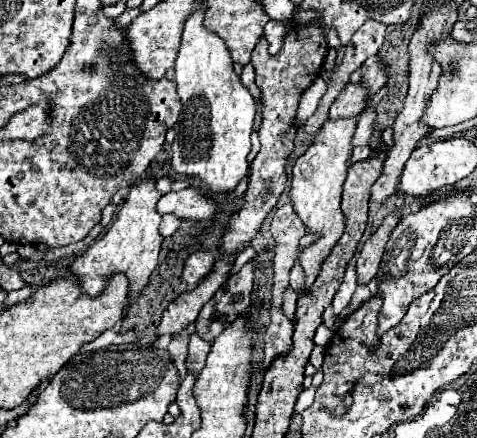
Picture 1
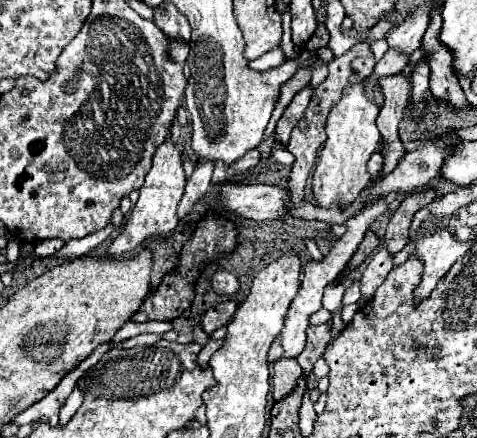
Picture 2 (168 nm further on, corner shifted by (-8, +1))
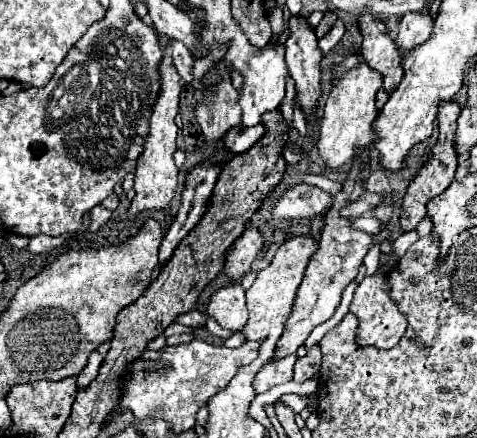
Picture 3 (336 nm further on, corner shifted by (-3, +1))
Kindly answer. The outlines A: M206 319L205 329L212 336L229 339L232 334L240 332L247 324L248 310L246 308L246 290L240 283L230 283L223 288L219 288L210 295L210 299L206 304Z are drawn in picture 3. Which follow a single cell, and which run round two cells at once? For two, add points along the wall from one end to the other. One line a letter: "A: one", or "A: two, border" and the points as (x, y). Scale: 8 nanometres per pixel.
A: two, border (208, 316), (210, 315), (222, 327), (229, 329), (233, 333)

